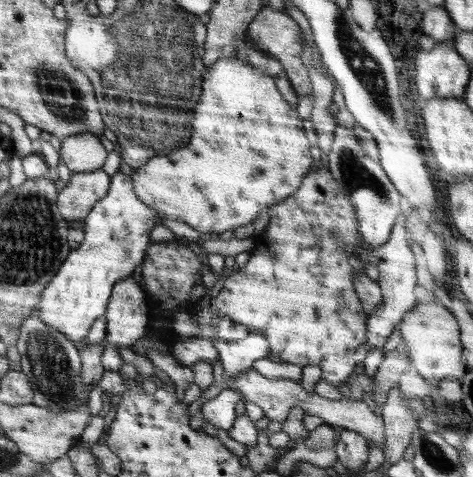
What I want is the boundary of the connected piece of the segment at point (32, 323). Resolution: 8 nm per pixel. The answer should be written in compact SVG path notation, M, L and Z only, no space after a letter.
M37 306L22 321L17 349L21 356L20 370L27 376L31 388L30 402L50 410L51 416L56 416L56 413L63 415L88 402L89 392L81 379L82 363L77 344L68 340L59 330L46 326L39 319Z

